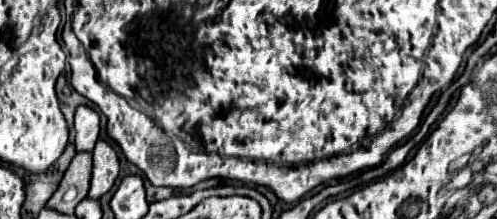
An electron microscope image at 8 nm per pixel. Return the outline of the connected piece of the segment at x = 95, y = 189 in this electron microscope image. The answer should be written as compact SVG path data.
M97 140L93 148L93 176L87 198L99 200L103 194L111 190L117 176L119 176L119 160L115 150L105 140Z

